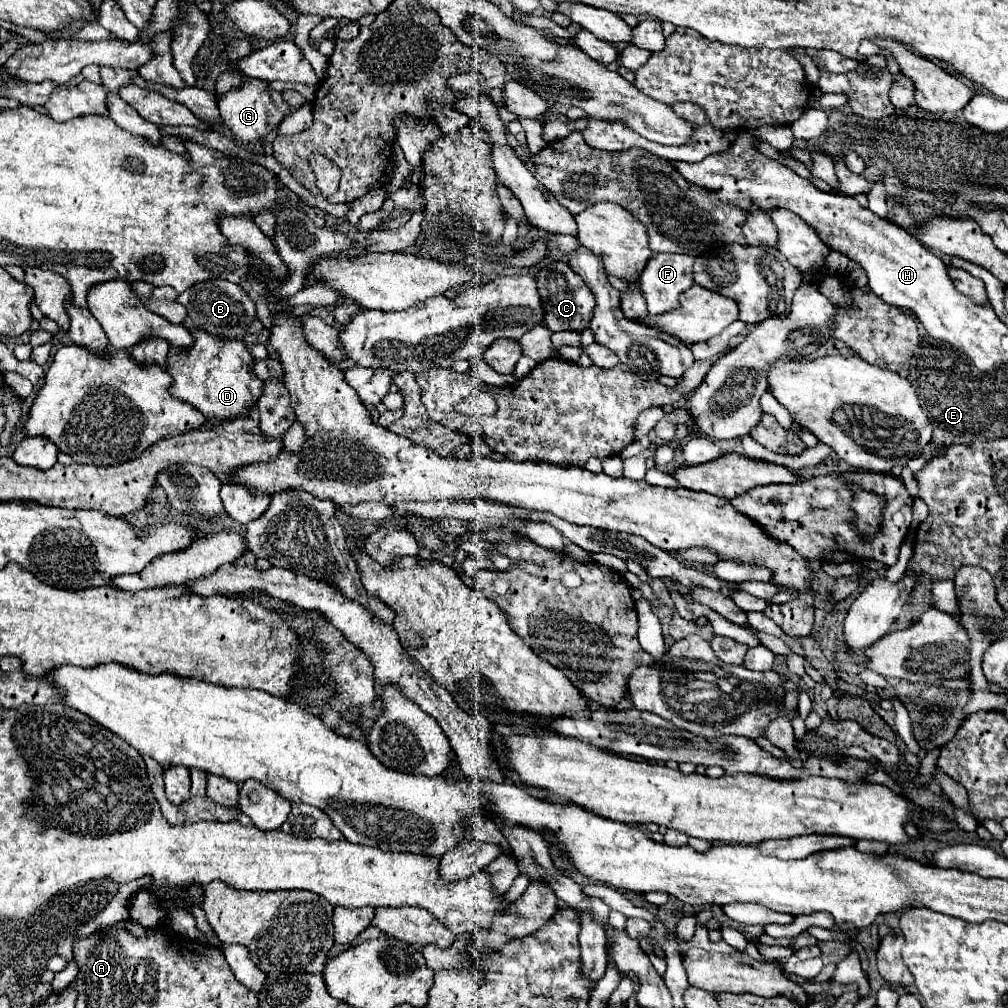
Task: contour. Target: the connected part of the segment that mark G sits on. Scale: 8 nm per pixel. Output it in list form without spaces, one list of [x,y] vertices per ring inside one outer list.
[[[242,74],[242,78],[244,78],[242,86],[232,88],[230,92],[218,96],[218,110],[220,110],[224,124],[244,144],[248,144],[248,142],[260,140],[268,132],[272,132],[290,114],[290,106],[280,98],[280,92],[270,88],[268,82],[260,82],[258,78],[248,78],[246,74]]]

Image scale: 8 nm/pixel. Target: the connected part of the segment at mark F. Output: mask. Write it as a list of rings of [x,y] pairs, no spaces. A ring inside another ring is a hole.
[[[654,254],[650,258],[650,262],[646,264],[640,276],[640,288],[648,304],[648,316],[658,316],[668,310],[676,310],[676,306],[680,304],[678,302],[680,292],[688,290],[694,284],[692,264],[694,264],[694,258],[688,254]]]

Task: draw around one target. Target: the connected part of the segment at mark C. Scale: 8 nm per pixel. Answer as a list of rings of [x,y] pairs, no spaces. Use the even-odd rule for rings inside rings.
[[[550,262],[546,268],[540,270],[538,274],[538,292],[544,302],[544,326],[550,332],[560,332],[560,330],[574,330],[582,332],[590,328],[590,320],[594,314],[594,294],[590,288],[584,284],[584,280],[572,272],[572,268],[564,262]]]

